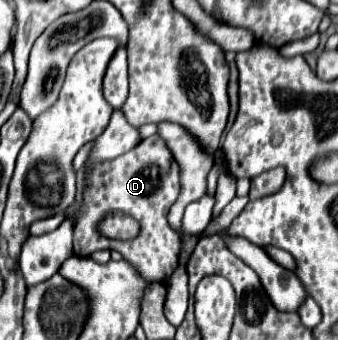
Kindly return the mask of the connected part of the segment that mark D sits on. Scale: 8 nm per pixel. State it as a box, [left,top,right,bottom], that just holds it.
[68,136,182,282]

